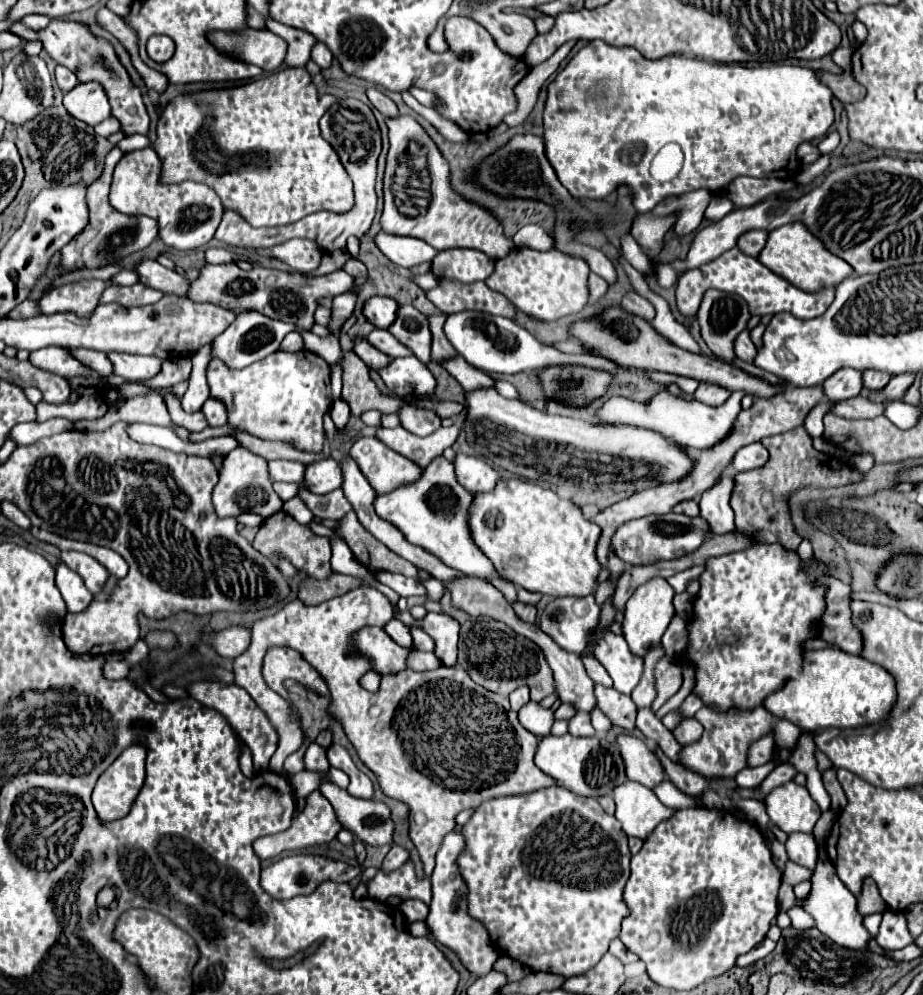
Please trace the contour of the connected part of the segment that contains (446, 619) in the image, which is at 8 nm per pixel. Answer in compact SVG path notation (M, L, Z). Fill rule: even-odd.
M395 611L395 619L401 619L405 625L415 623L435 641L435 657L445 667L453 667L457 663L457 639L459 639L459 623L449 615L427 613L423 621L415 621L409 611Z

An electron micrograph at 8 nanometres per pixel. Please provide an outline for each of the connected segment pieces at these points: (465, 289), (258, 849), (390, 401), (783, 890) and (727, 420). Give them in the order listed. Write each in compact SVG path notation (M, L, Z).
M439 279L437 287L429 289L427 299L443 313L455 313L465 309L485 311L491 315L503 315L515 319L517 307L497 291L491 291L485 281L475 283L459 283L451 279Z
M315 791L315 793L311 793L311 795L307 797L307 805L305 805L303 813L293 819L293 825L291 825L287 831L257 839L257 841L253 843L253 849L255 849L255 855L257 855L259 859L271 859L271 857L277 857L277 855L283 853L283 851L293 851L293 849L301 849L301 847L311 847L311 845L329 843L331 839L336 838L339 831L341 831L341 825L339 825L339 821L337 821L337 815L335 815L329 799L323 797L319 791Z
M341 329L341 349L345 351L343 365L343 393L341 399L349 405L351 415L359 417L363 411L379 410L383 414L391 414L399 411L403 405L399 397L381 395L377 385L369 377L369 369L365 363L351 351L351 337L345 329Z
M819 861L817 869L813 871L811 885L813 887L811 887L811 893L807 895L807 899L798 903L794 896L793 887L782 882L778 892L780 912L787 913L787 909L799 906L815 919L815 927L825 937L829 937L833 943L839 943L841 947L847 947L847 949L853 949L853 951L867 951L871 935L865 929L863 917L857 911L855 895L851 895L851 891L847 891L847 887L841 883L841 879L835 873L835 867L827 861Z
M669 391L655 395L647 405L627 397L609 397L603 409L599 411L599 417L607 423L621 423L621 425L633 425L633 427L645 427L657 431L665 437L671 437L675 443L687 445L691 449L707 449L719 443L723 437L727 437L727 433L735 423L735 417L741 411L741 399L743 399L743 391L733 391L723 405L711 407L693 399L687 401L681 397L673 397Z

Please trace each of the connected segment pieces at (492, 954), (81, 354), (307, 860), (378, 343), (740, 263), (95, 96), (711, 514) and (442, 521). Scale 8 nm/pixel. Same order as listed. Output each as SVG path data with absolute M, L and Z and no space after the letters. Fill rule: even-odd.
M451 831L445 839L441 849L437 851L437 865L435 871L431 875L431 887L433 887L433 899L429 905L429 915L425 919L431 935L435 937L435 941L439 941L441 945L449 947L465 965L465 969L477 977L485 975L487 971L491 971L493 963L499 957L499 951L491 945L489 933L487 929L483 929L483 925L479 921L475 921L473 917L467 915L467 887L459 875L457 869L457 855L463 851L465 843L459 831Z
M79 347L79 349L75 349L75 351L71 351L71 349L67 349L67 351L69 351L71 357L75 357L81 365L93 369L93 371L99 373L99 377L103 377L103 379L107 379L107 377L113 373L111 361L109 361L107 355L101 353L101 351L91 351L91 349L83 349L83 347Z
M291 855L291 857L283 857L283 859L271 863L269 867L265 867L261 871L261 887L273 899L285 901L285 899L291 899L297 895L313 893L319 887L319 883L323 883L327 879L333 879L337 883L351 883L357 875L361 875L359 867L351 867L341 861L331 861L325 857L315 857L315 855Z
M373 329L367 339L373 347L377 347L379 351L383 351L385 355L389 355L393 359L411 355L411 351L407 351L407 347L403 347L403 343L399 343L387 329Z
M731 249L727 253L723 253L719 259L701 265L699 269L691 269L687 271L677 285L677 307L683 315L695 315L699 309L699 303L703 299L703 293L707 289L721 289L727 293L737 293L741 295L747 303L749 303L749 311L751 315L775 315L781 311L787 311L791 315L795 315L797 319L813 319L819 317L827 311L827 307L833 303L835 299L835 285L815 291L815 293L807 293L797 289L795 285L791 285L789 281L785 281L783 277L775 275L773 271L769 271L767 267L763 267L755 257L747 257L743 251L739 249Z
M79 83L63 97L67 113L87 125L97 125L111 115L111 105L99 83Z
M723 475L719 483L703 493L703 499L699 503L703 519L711 523L711 535L727 535L735 533L735 523L733 523L733 511L729 507L729 497L733 489L733 477Z
M439 455L439 459L433 459L423 469L423 475L415 483L395 487L395 491L377 495L373 507L381 515L381 519L393 523L405 535L405 539L437 555L445 565L459 569L469 577L499 577L491 561L471 539L467 527L467 509L471 501L473 495L457 483L453 465L443 455Z

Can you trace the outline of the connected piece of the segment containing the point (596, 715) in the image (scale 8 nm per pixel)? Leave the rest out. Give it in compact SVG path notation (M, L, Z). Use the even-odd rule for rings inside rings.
M595 709L595 711L591 713L591 719L593 719L593 727L595 727L595 731L597 731L597 737L605 737L607 731L613 727L611 721L609 721L599 709Z

